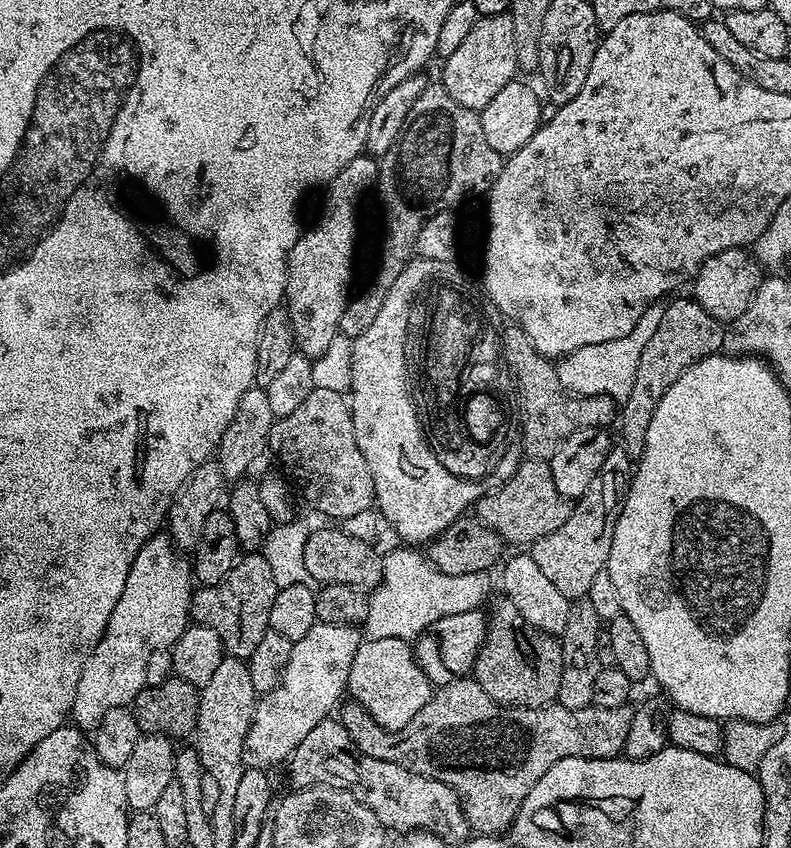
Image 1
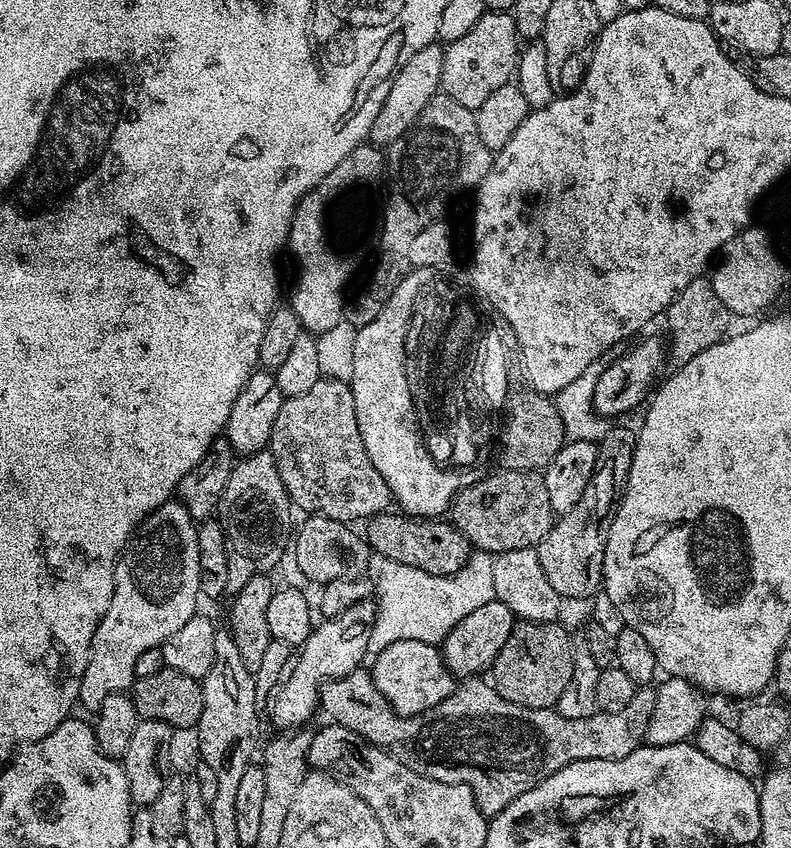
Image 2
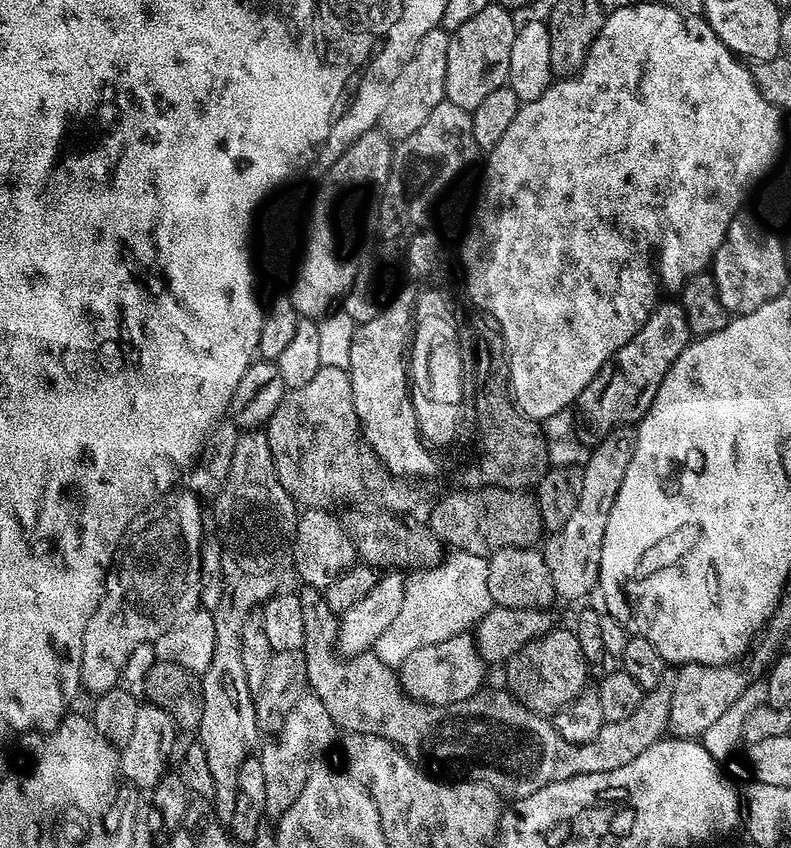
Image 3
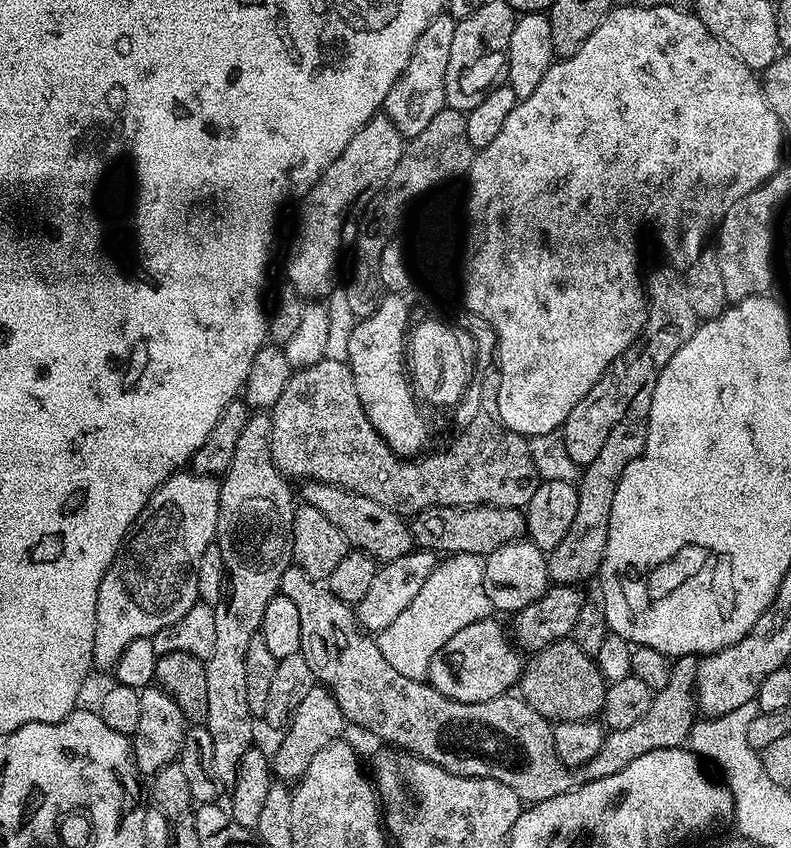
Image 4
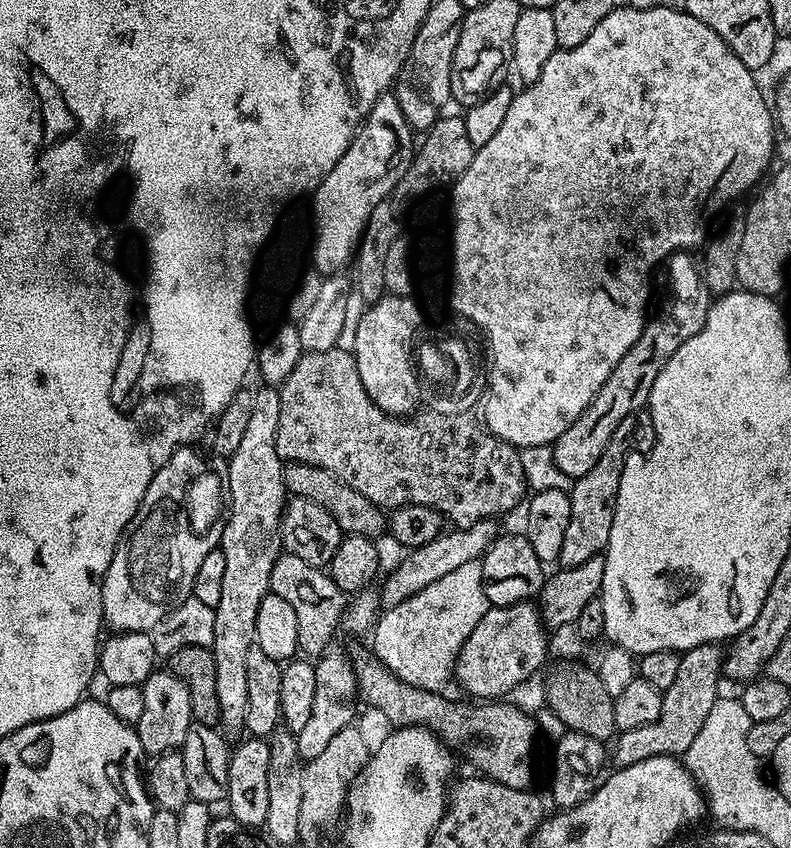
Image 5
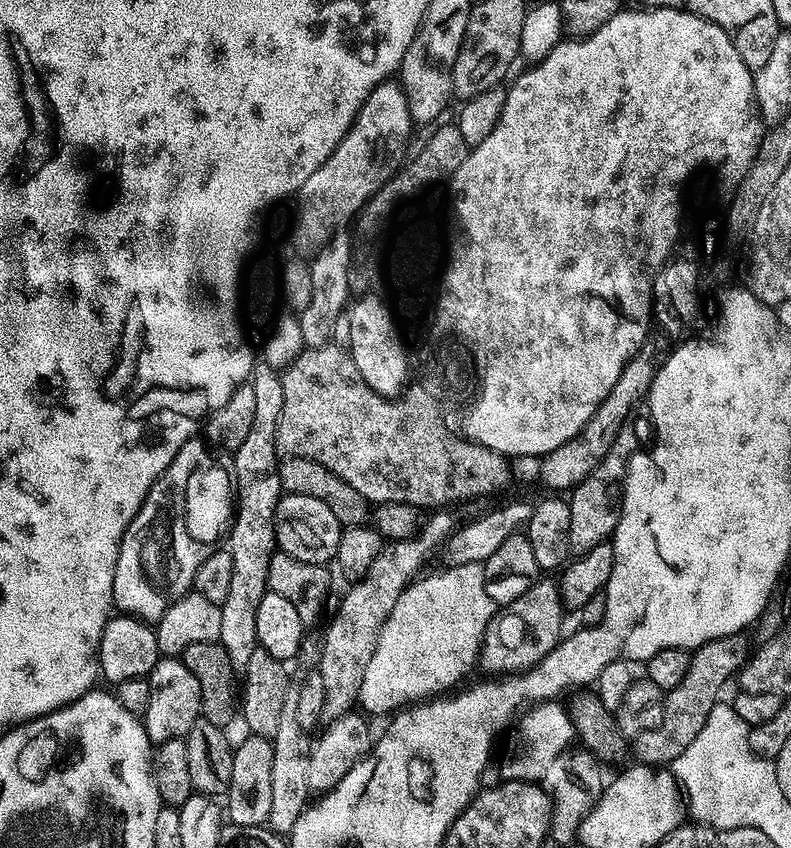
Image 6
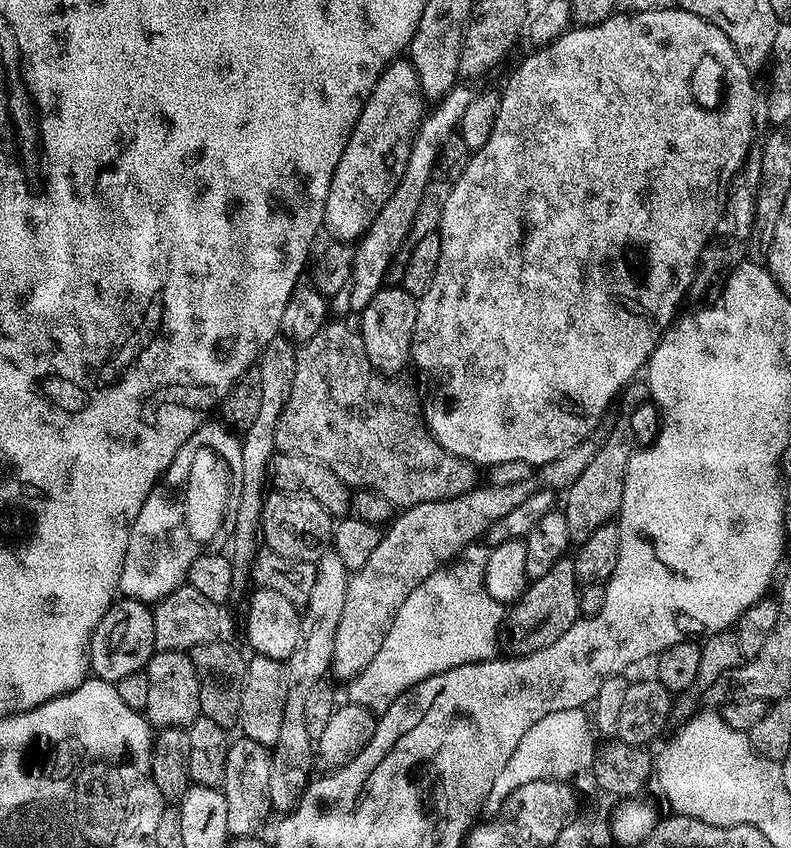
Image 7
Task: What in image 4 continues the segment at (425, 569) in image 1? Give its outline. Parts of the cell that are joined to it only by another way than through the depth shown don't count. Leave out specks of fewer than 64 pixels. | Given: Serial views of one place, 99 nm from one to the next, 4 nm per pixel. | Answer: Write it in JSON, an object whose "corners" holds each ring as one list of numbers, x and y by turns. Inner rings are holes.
{"corners":[[458,552,437,563,414,602,378,633,376,644,398,674,406,674,411,680,424,680,430,662,450,643,454,634,474,622,489,619,493,606,484,585,484,562,483,556]]}

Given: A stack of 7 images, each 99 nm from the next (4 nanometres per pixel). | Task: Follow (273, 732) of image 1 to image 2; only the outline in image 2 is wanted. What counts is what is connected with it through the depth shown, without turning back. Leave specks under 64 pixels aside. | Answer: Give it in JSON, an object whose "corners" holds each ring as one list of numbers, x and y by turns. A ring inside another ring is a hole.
{"corners":[[371,599,363,600,358,606,350,606,341,616,324,618,313,627,312,633,299,649,296,665,290,678,283,684,271,701,272,720,280,730,296,730,318,712,320,688,327,680,337,680,356,672,364,656,369,655,368,643,372,624,376,621,376,606]]}

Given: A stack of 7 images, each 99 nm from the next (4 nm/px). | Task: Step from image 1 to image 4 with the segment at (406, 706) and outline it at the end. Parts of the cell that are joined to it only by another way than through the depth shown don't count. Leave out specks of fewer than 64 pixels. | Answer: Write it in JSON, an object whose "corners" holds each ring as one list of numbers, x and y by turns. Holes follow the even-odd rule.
{"corners":[[495,618,479,620,454,634,450,643,430,662,426,680,447,700,467,704,490,702,490,698,511,693,519,685,526,667,526,660,519,654,505,625,503,628]]}

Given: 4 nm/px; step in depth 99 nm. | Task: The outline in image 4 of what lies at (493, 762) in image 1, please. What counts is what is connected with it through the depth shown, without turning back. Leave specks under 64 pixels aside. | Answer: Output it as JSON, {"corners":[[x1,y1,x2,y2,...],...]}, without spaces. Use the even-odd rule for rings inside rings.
{"corners":[[290,566,280,579,279,595,290,598,290,602,298,606,298,618,302,622,299,655,306,658,317,681,327,686,335,696,349,725,357,724,388,744,409,748,413,757,429,760,431,764,442,766,442,770,450,774,470,778,494,778,494,782,510,786,510,790,514,790,514,794,518,794,524,802,549,800,573,787,572,772,562,767,556,753,552,724,519,695,505,694,490,698,490,702,467,704,447,700,437,688,424,680,411,680,406,678,406,674,398,674,398,670,394,670,394,666,386,662,375,639,362,631,353,605,342,602,342,598,329,590,327,583,310,578,306,570],[695,655,675,657,670,682,652,697,650,710,634,722,634,726,626,726,626,730,609,731,600,747,600,753,593,758,590,765,591,779,597,780,610,774,618,774,618,770,626,770,634,758,642,758,642,754,650,754,650,750,663,748,683,748,689,743,692,727,698,719,696,707,696,675,700,660]]}

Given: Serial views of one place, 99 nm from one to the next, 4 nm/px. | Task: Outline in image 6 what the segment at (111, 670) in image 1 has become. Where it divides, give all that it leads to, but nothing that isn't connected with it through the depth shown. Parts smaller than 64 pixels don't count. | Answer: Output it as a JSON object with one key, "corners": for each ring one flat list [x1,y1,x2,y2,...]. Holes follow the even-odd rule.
{"corners":[[200,438,185,442,167,470,154,481,138,514,130,522,120,543,120,553,114,570,112,603,121,613,145,622,159,620,172,601,193,591,192,583,198,566,202,566,202,562,206,562,206,558,217,551,219,544,216,543,219,542,220,535,222,540,229,531,234,519,234,476,229,465,227,468,207,446,209,447]]}

